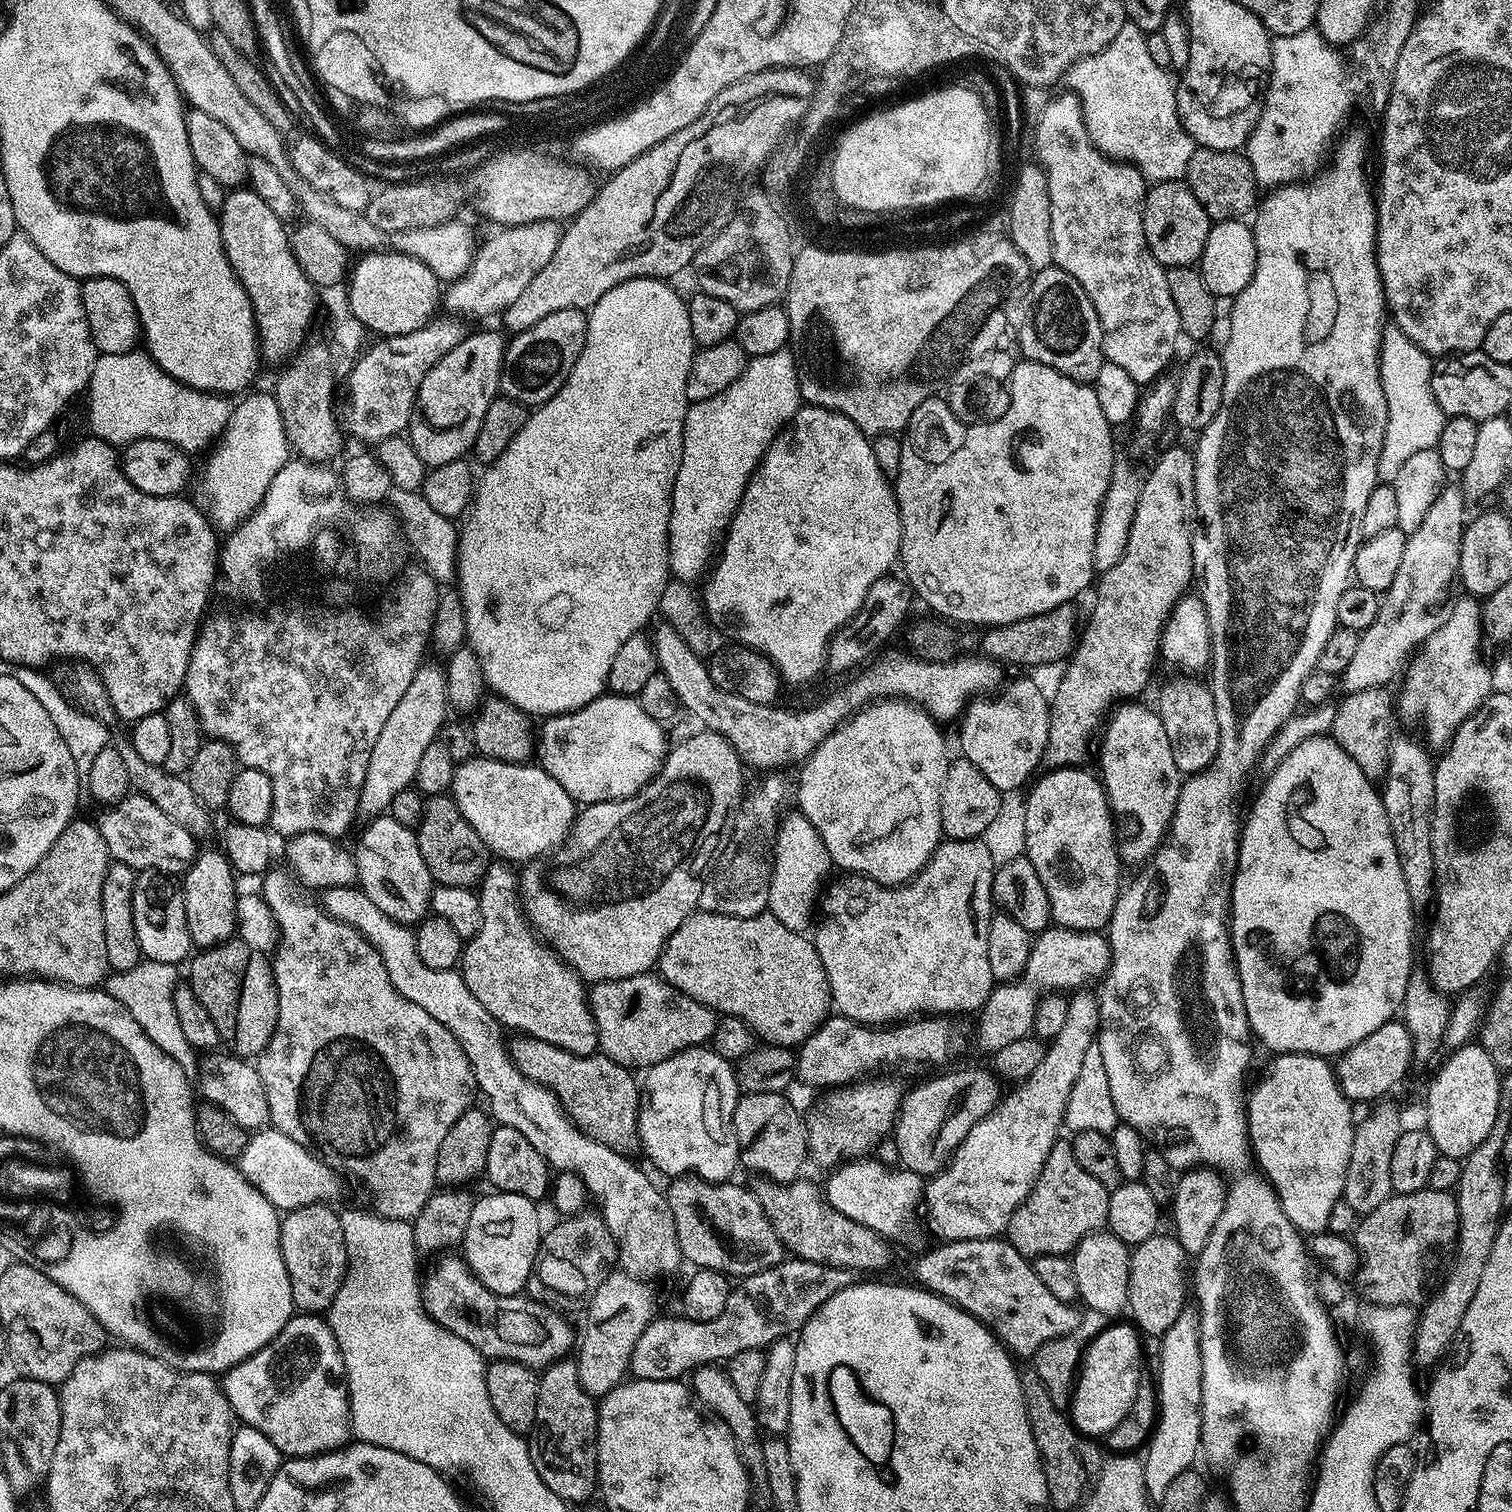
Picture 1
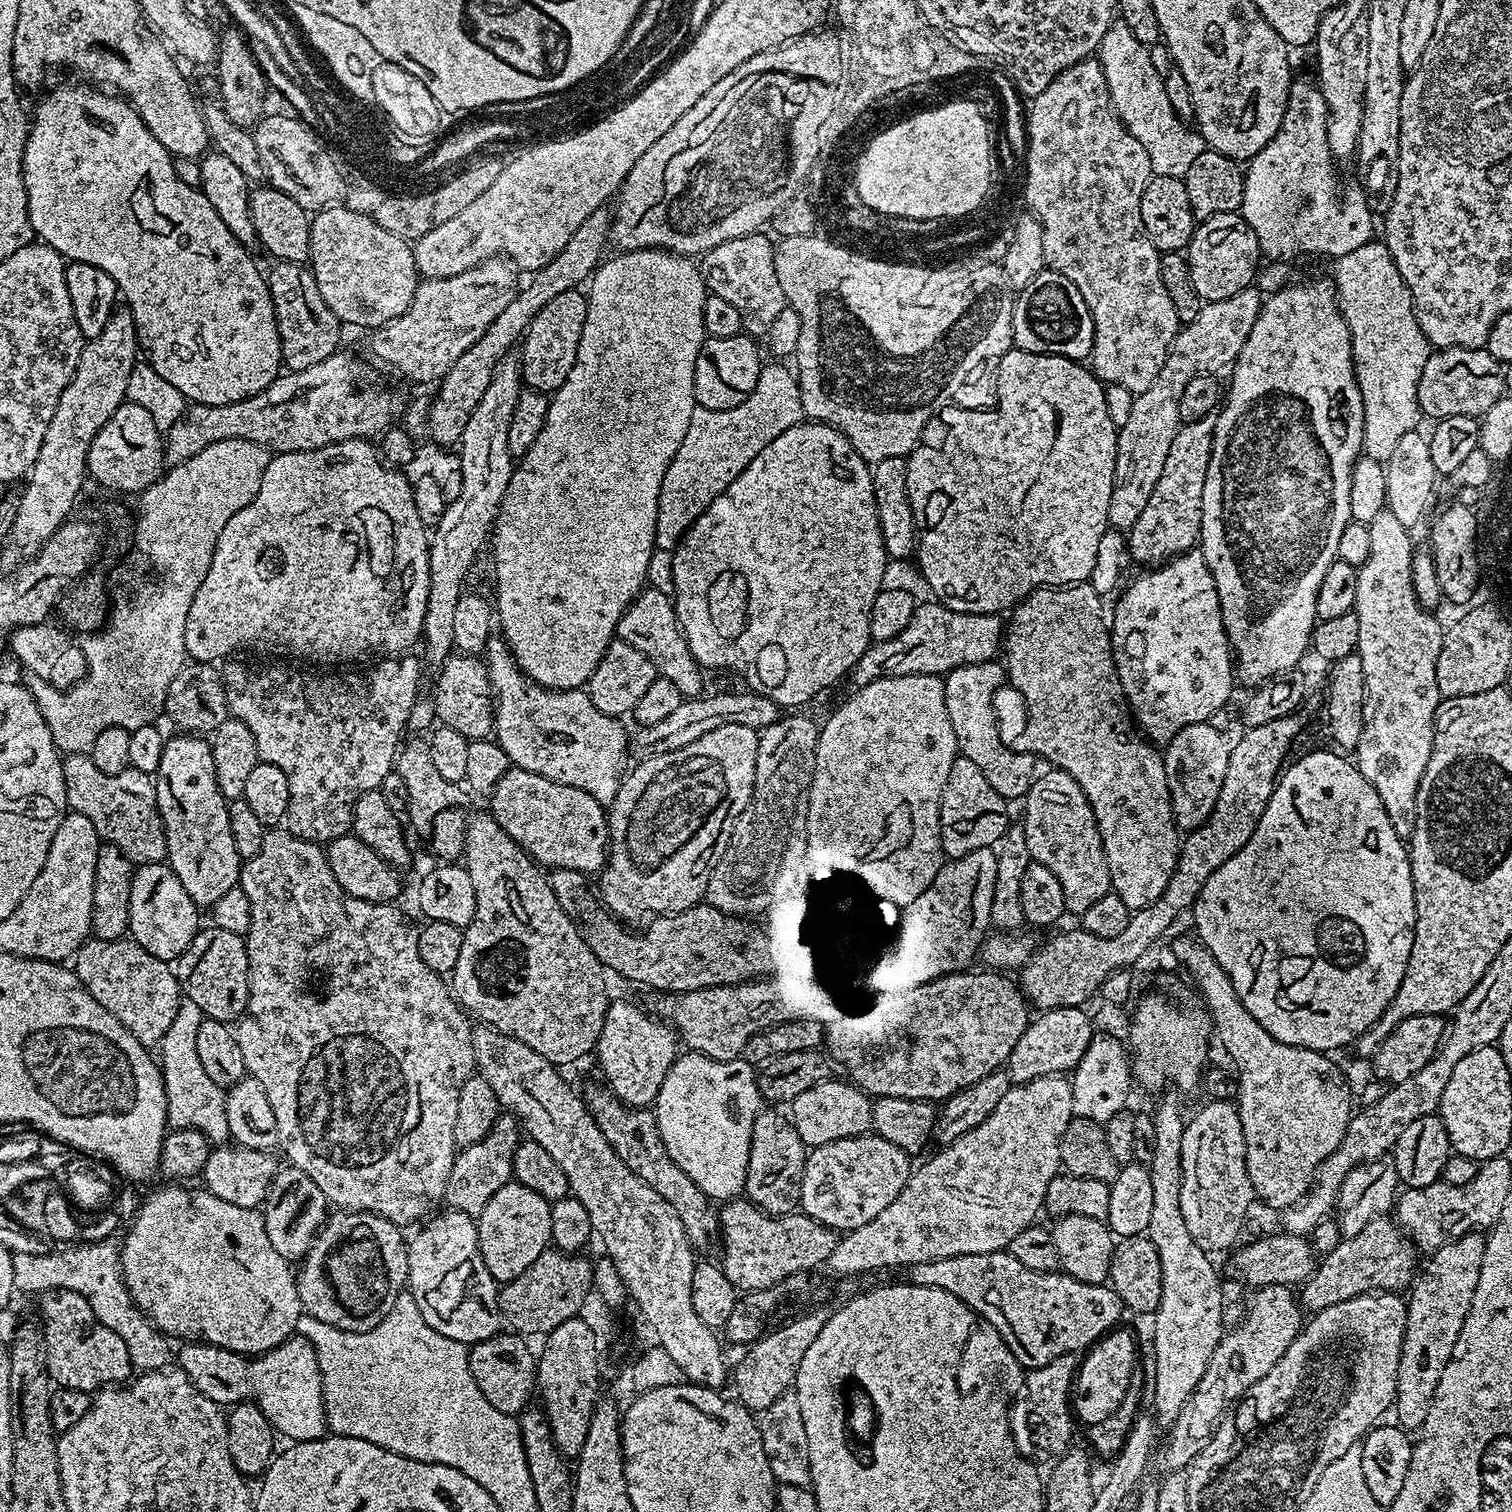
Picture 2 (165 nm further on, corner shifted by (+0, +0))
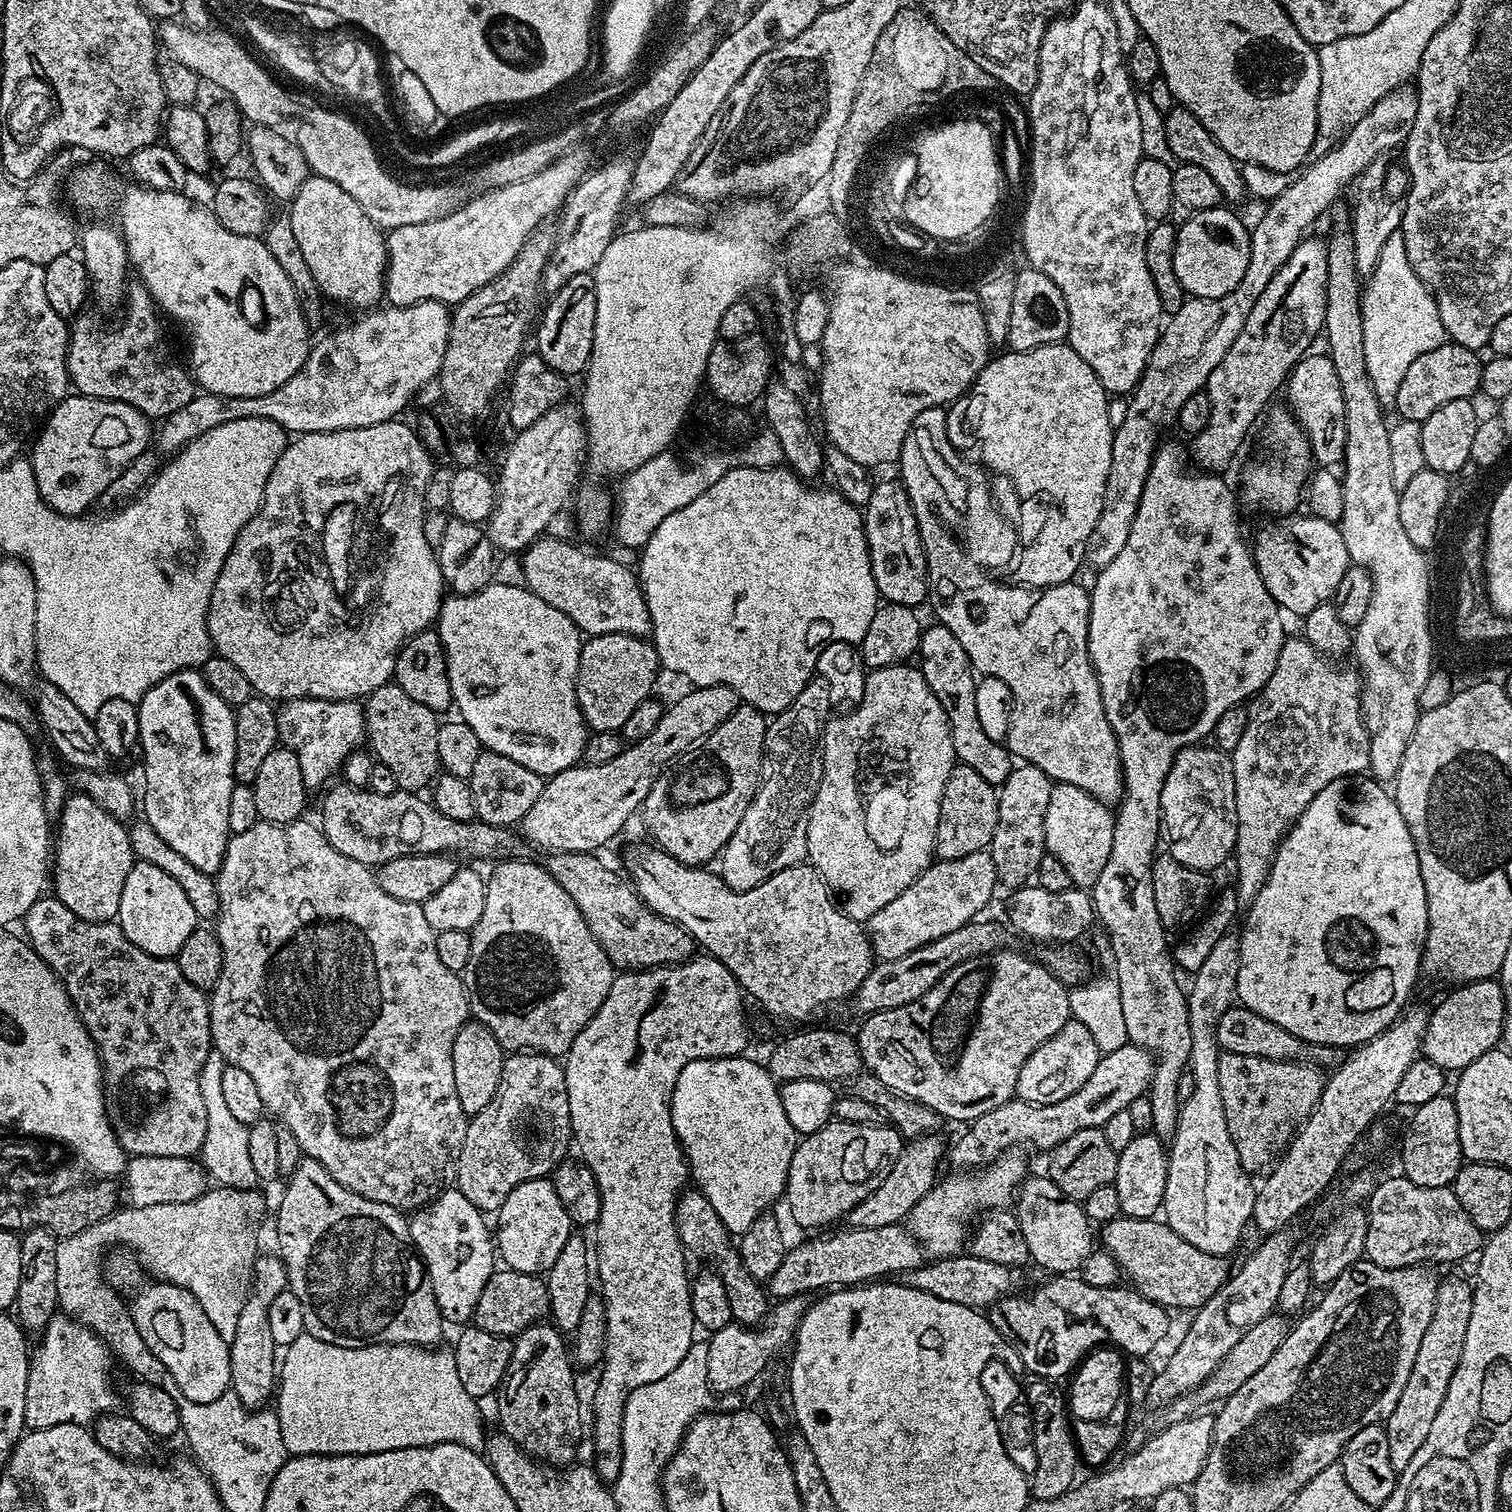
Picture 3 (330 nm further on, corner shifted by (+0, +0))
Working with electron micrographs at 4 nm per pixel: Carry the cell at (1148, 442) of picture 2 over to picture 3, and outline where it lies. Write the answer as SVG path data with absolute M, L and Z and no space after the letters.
M1415 87L1395 88L1386 94L1386 98L1378 98L1371 110L1352 124L1352 129L1335 148L1322 158L1312 160L1295 177L1297 180L1293 179L1288 188L1282 190L1282 194L1275 196L1265 207L1268 209L1261 214L1256 228L1254 224L1250 232L1250 266L1246 266L1242 282L1238 282L1230 294L1217 300L1185 299L1182 310L1167 317L1146 370L1140 375L1128 400L1126 418L1122 426L1115 428L1112 433L1112 461L1110 474L1106 478L1106 498L1098 526L1094 526L1094 534L1090 534L1088 543L1088 560L1094 567L1109 565L1122 546L1126 546L1130 526L1134 526L1134 518L1138 514L1138 502L1142 502L1142 486L1146 486L1152 460L1162 443L1160 431L1175 421L1176 412L1182 402L1190 398L1190 394L1201 391L1207 385L1214 366L1226 358L1226 350L1234 346L1234 338L1238 338L1242 326L1246 326L1246 318L1250 318L1250 310L1254 310L1258 294L1266 290L1270 278L1278 274L1300 241L1305 239L1307 232L1304 231L1337 203L1341 197L1340 191L1359 178L1362 170L1366 170L1374 158L1392 154L1395 148L1397 151L1408 141L1417 114L1418 91Z

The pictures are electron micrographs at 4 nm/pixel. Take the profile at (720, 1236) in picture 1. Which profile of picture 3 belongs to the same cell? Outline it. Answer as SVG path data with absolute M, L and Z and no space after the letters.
M903 1223L878 1226L878 1230L847 1226L841 1228L841 1232L832 1232L829 1236L816 1234L813 1235L816 1236L813 1240L804 1240L797 1248L789 1247L785 1251L784 1261L767 1280L767 1291L777 1301L782 1301L792 1296L809 1294L808 1292L819 1293L833 1286L859 1286L875 1278L890 1278L894 1272L903 1274L925 1263L924 1249Z

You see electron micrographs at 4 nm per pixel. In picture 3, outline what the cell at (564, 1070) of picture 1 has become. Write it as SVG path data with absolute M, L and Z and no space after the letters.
M685 1190L680 1193L680 1199L676 1202L676 1229L681 1245L691 1255L693 1252L700 1260L713 1260L710 1268L718 1278L722 1278L726 1286L726 1298L730 1302L733 1321L743 1326L763 1324L770 1309L769 1297L765 1289L746 1270L733 1237L726 1230L726 1226L722 1226L722 1218L718 1218L718 1210L710 1206L708 1199L699 1190Z

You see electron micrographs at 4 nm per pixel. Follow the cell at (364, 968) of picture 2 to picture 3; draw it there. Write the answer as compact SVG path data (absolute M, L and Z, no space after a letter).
M301 818L292 824L261 822L250 826L250 830L242 830L242 834L228 837L224 861L214 876L220 899L214 931L222 946L222 974L210 990L212 1047L220 1052L225 1065L233 1064L250 1074L265 1109L272 1111L271 1115L298 1138L301 1153L318 1161L342 1186L386 1206L401 1210L423 1208L455 1181L458 1154L468 1129L470 1118L462 1110L462 1102L458 1102L458 1090L454 1090L452 1057L454 1038L458 1038L458 1030L470 1019L468 992L458 973L446 970L446 965L438 959L437 932L426 922L423 904L390 898L369 865L338 854L319 827L306 821Z

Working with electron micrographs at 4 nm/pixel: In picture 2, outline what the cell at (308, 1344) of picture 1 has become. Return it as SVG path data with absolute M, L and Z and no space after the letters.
M293 1334L268 1352L249 1358L213 1344L184 1342L179 1345L178 1366L210 1398L221 1406L253 1401L261 1408L272 1427L289 1441L318 1440L325 1435L328 1417L324 1414L324 1379L320 1373L318 1354L310 1341Z

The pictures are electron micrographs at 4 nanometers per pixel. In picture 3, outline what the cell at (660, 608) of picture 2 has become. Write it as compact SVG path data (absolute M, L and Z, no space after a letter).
M552 534L541 536L529 548L525 548L522 559L524 559L523 583L526 587L534 594L538 594L542 602L554 606L554 610L562 610L562 614L569 616L585 637L630 634L644 638L651 633L650 610L640 589L640 577L631 567L612 561L607 554L595 556L592 552L583 552L582 549L575 548L564 540L555 540Z

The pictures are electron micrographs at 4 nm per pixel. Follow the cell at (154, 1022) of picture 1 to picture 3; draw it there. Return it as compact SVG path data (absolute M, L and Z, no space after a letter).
M215 1050L209 1052L207 1062L203 1066L199 1078L199 1086L202 1091L202 1100L206 1107L207 1132L200 1151L200 1160L205 1167L207 1175L217 1185L234 1187L238 1189L255 1189L258 1178L251 1165L249 1146L249 1127L232 1117L231 1111L223 1099L222 1091L222 1070L225 1062L220 1052Z

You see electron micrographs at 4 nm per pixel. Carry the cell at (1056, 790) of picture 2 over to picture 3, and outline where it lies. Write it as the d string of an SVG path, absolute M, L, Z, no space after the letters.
M1063 782L1053 783L1050 794L1050 806L1046 806L1046 838L1044 847L1047 855L1058 858L1066 866L1073 885L1079 889L1091 889L1110 858L1110 846L1114 846L1114 826L1116 818L1113 809L1107 804L1098 802L1086 790L1070 786Z

